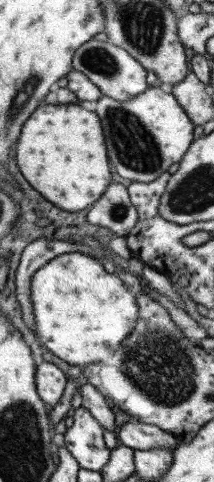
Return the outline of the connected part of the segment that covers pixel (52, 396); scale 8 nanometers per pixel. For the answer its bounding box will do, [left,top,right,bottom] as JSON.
[35,361,65,405]

